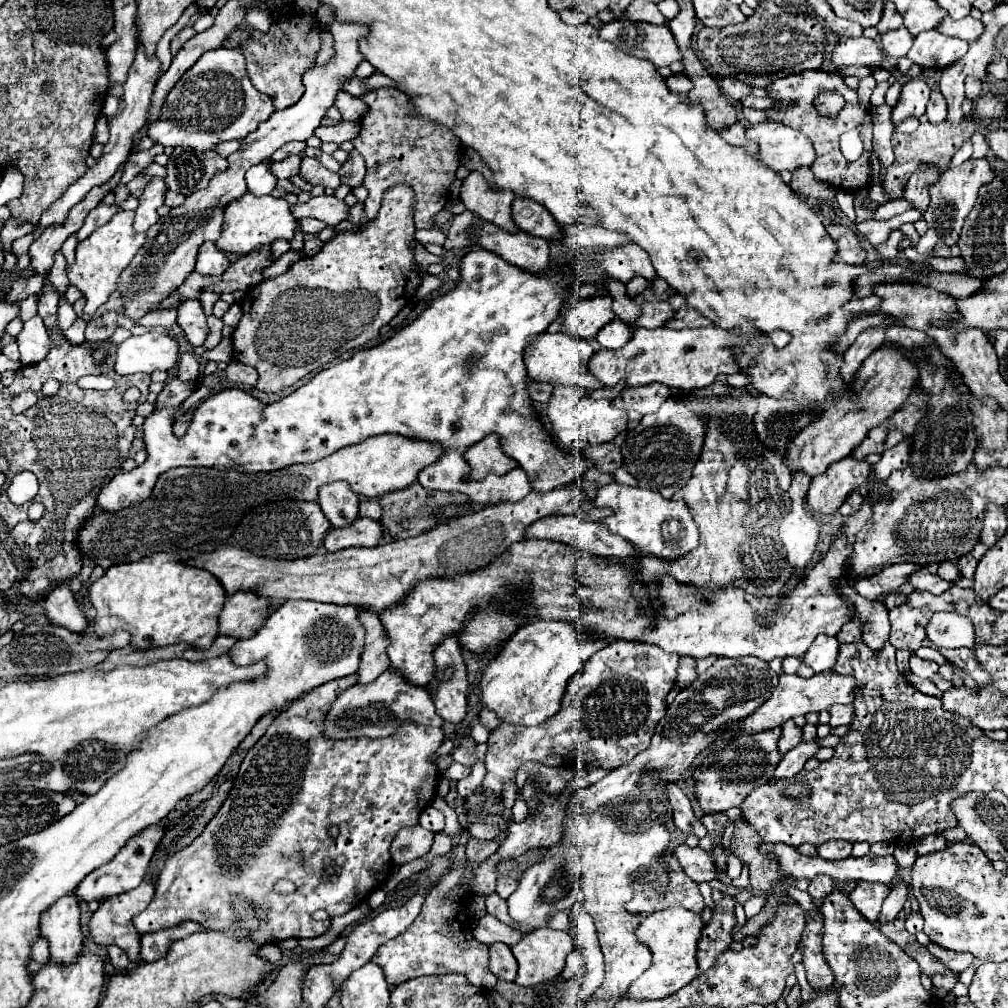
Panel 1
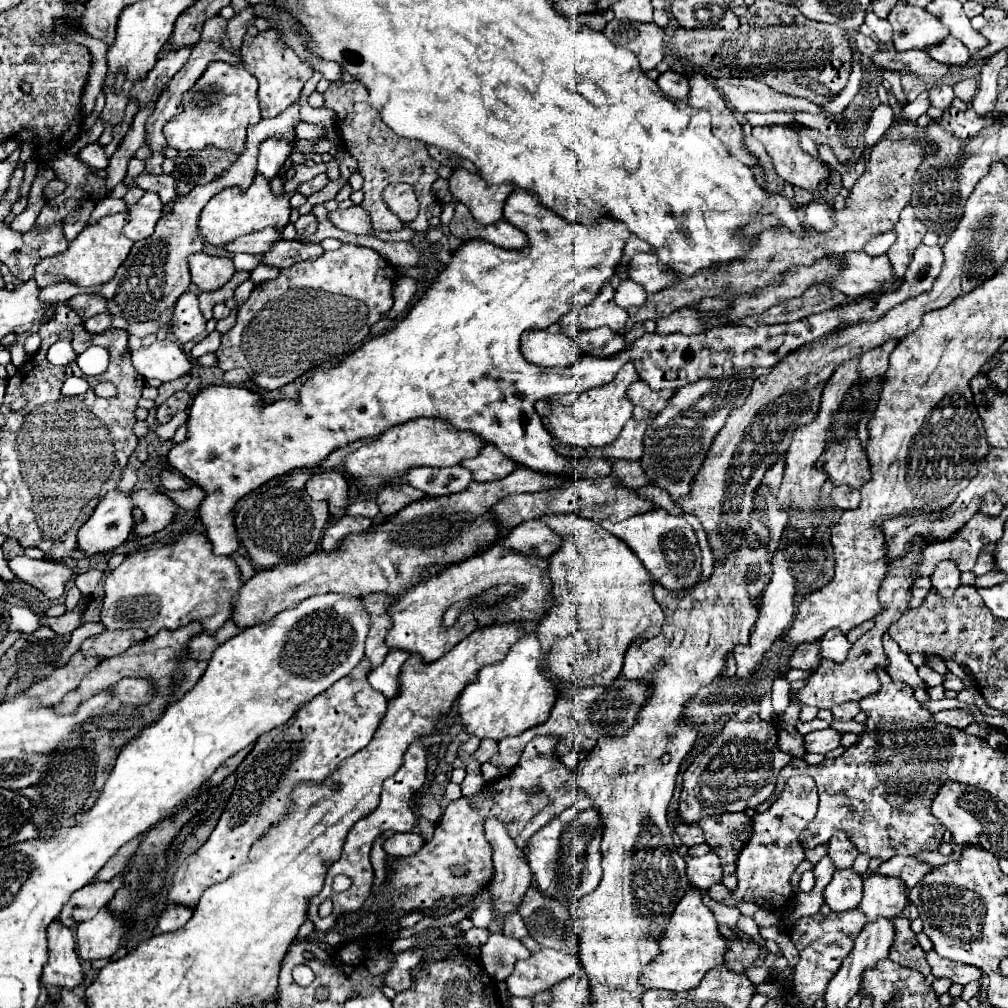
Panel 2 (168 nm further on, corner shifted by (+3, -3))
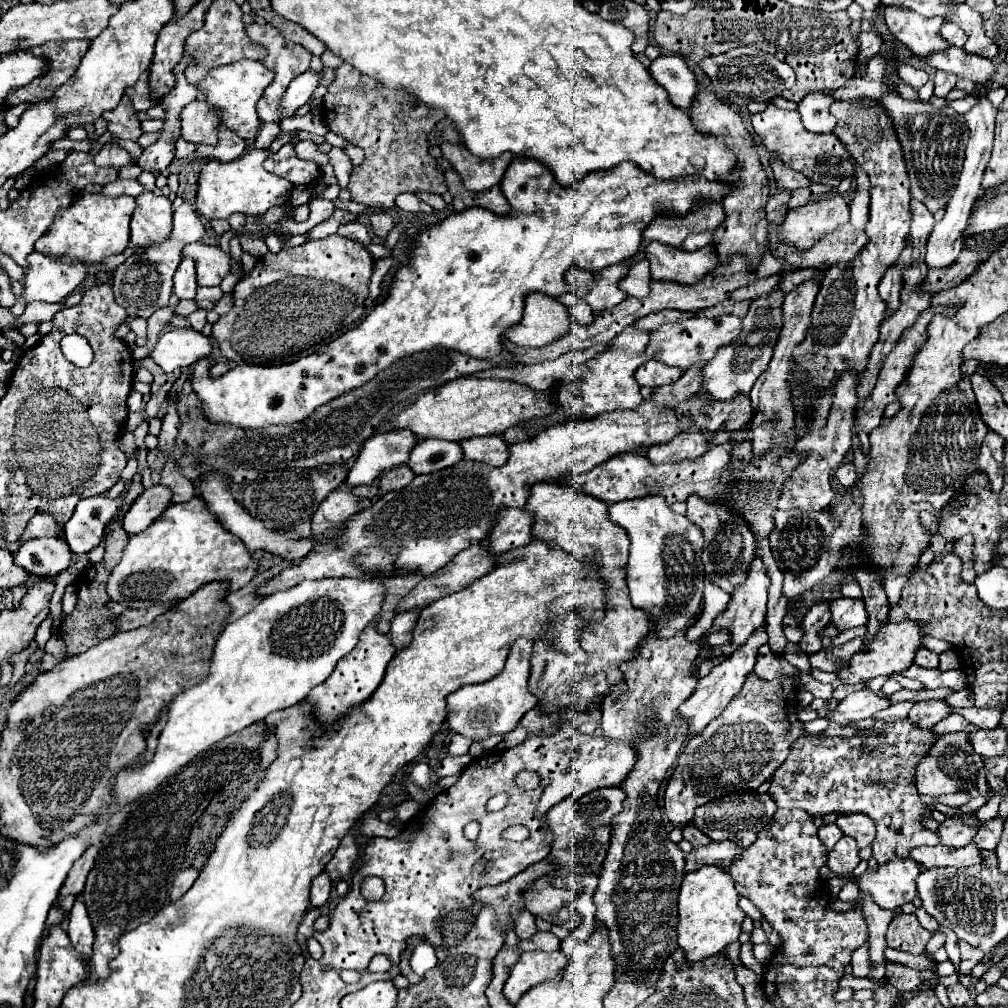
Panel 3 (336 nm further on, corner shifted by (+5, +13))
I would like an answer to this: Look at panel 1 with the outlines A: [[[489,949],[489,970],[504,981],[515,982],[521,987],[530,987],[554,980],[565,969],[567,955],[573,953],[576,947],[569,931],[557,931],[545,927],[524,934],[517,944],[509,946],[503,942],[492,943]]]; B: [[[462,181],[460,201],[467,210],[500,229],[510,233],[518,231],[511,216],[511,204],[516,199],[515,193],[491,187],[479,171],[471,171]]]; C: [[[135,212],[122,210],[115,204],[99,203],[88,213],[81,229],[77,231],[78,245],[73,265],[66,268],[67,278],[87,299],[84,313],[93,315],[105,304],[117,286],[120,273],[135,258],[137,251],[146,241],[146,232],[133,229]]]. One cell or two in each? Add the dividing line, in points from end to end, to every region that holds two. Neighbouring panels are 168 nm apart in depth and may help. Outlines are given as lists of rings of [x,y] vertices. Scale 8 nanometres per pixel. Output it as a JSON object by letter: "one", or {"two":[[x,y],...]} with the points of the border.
{"A":{"two":[[511,946],[513,958],[517,963],[514,981]]},"B":"one","C":{"two":[[121,210],[100,226],[79,241]]}}

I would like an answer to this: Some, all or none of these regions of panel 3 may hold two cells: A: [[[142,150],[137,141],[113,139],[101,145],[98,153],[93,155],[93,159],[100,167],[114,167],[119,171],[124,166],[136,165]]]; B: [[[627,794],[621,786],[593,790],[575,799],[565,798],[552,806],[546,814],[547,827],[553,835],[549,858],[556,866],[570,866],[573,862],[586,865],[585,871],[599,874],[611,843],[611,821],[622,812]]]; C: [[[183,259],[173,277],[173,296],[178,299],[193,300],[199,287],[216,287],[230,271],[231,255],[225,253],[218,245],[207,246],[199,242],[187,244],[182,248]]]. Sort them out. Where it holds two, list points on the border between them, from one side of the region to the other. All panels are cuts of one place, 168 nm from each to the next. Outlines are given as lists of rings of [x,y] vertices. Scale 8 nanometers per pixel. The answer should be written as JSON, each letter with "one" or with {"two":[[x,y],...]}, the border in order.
{"A":{"two":[[115,139],[125,150],[135,161]]},"B":"one","C":{"two":[[183,258],[188,256],[194,261],[195,278],[199,286]]}}

